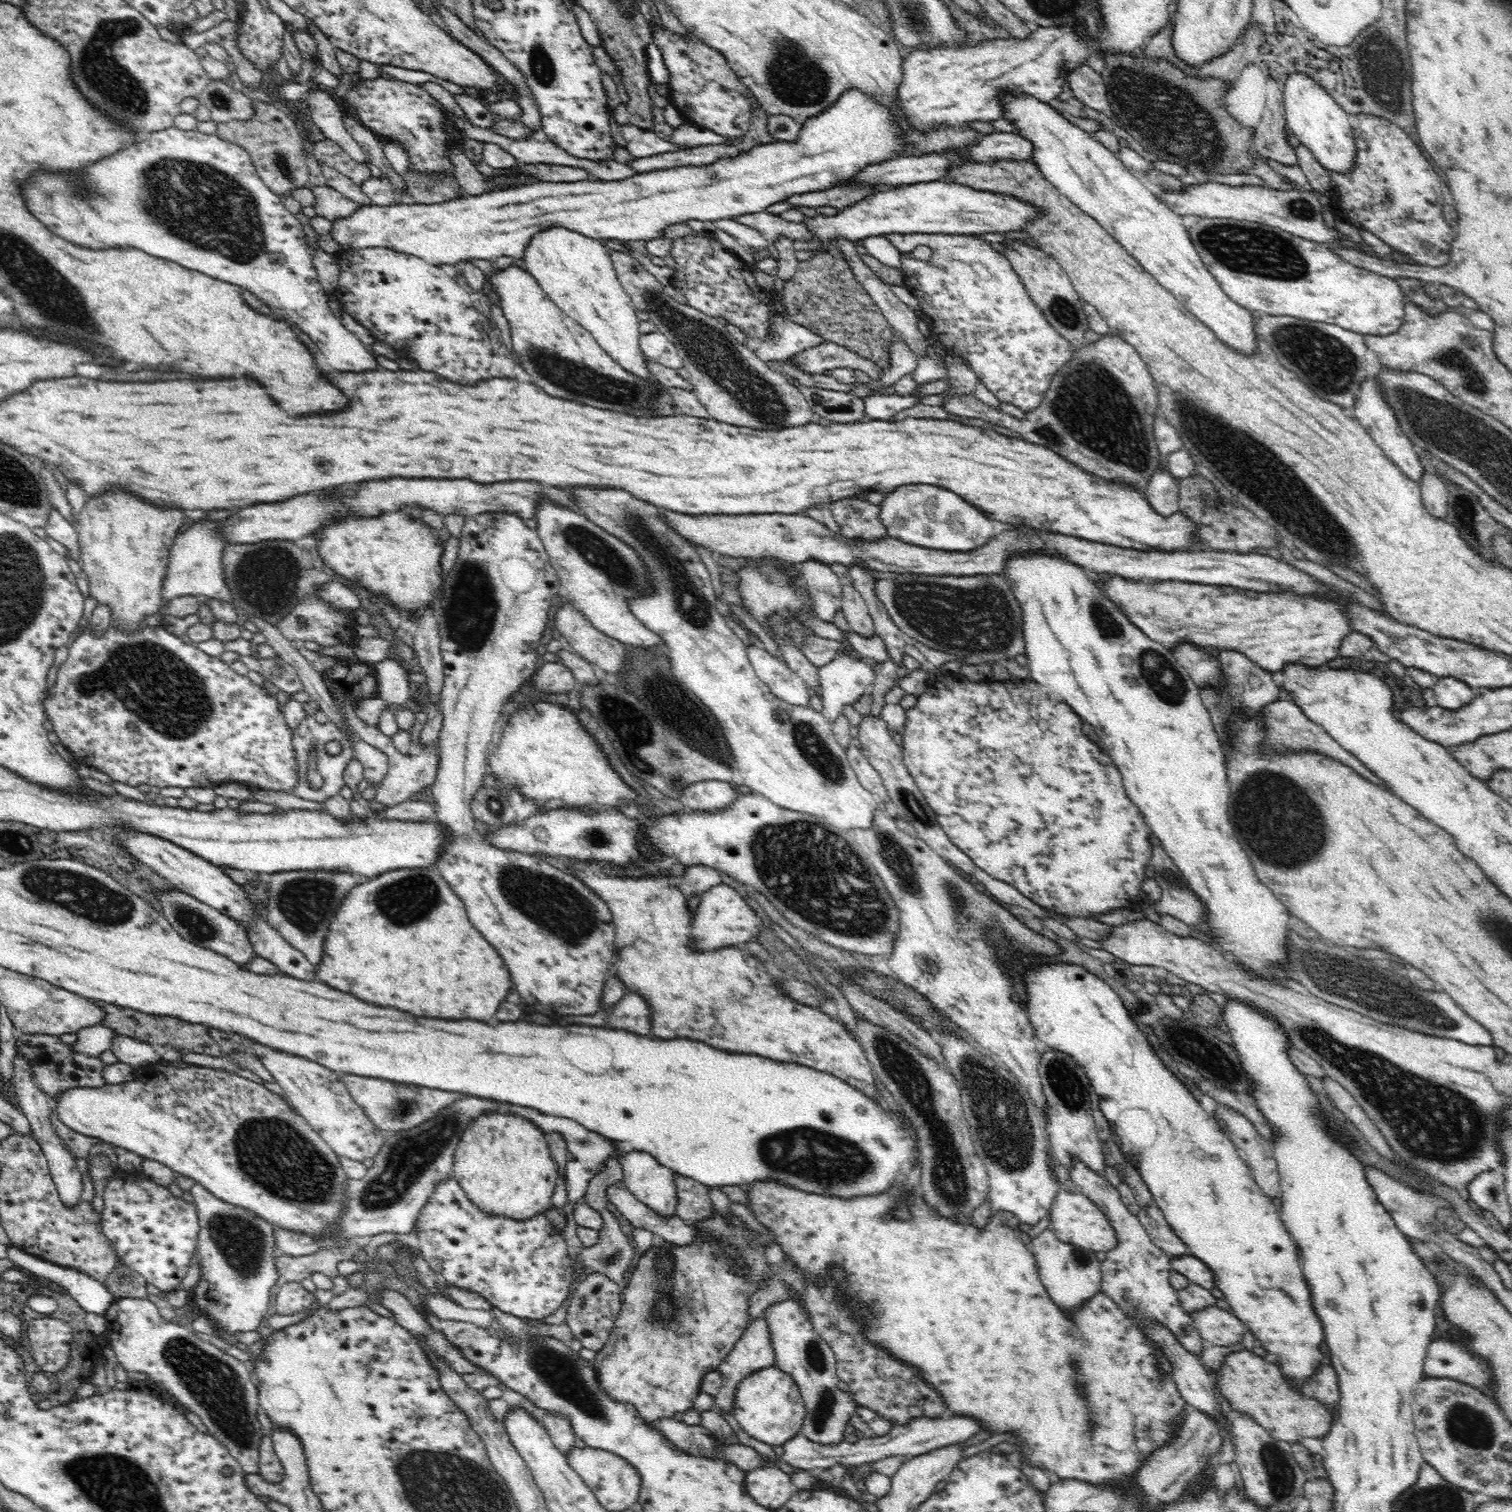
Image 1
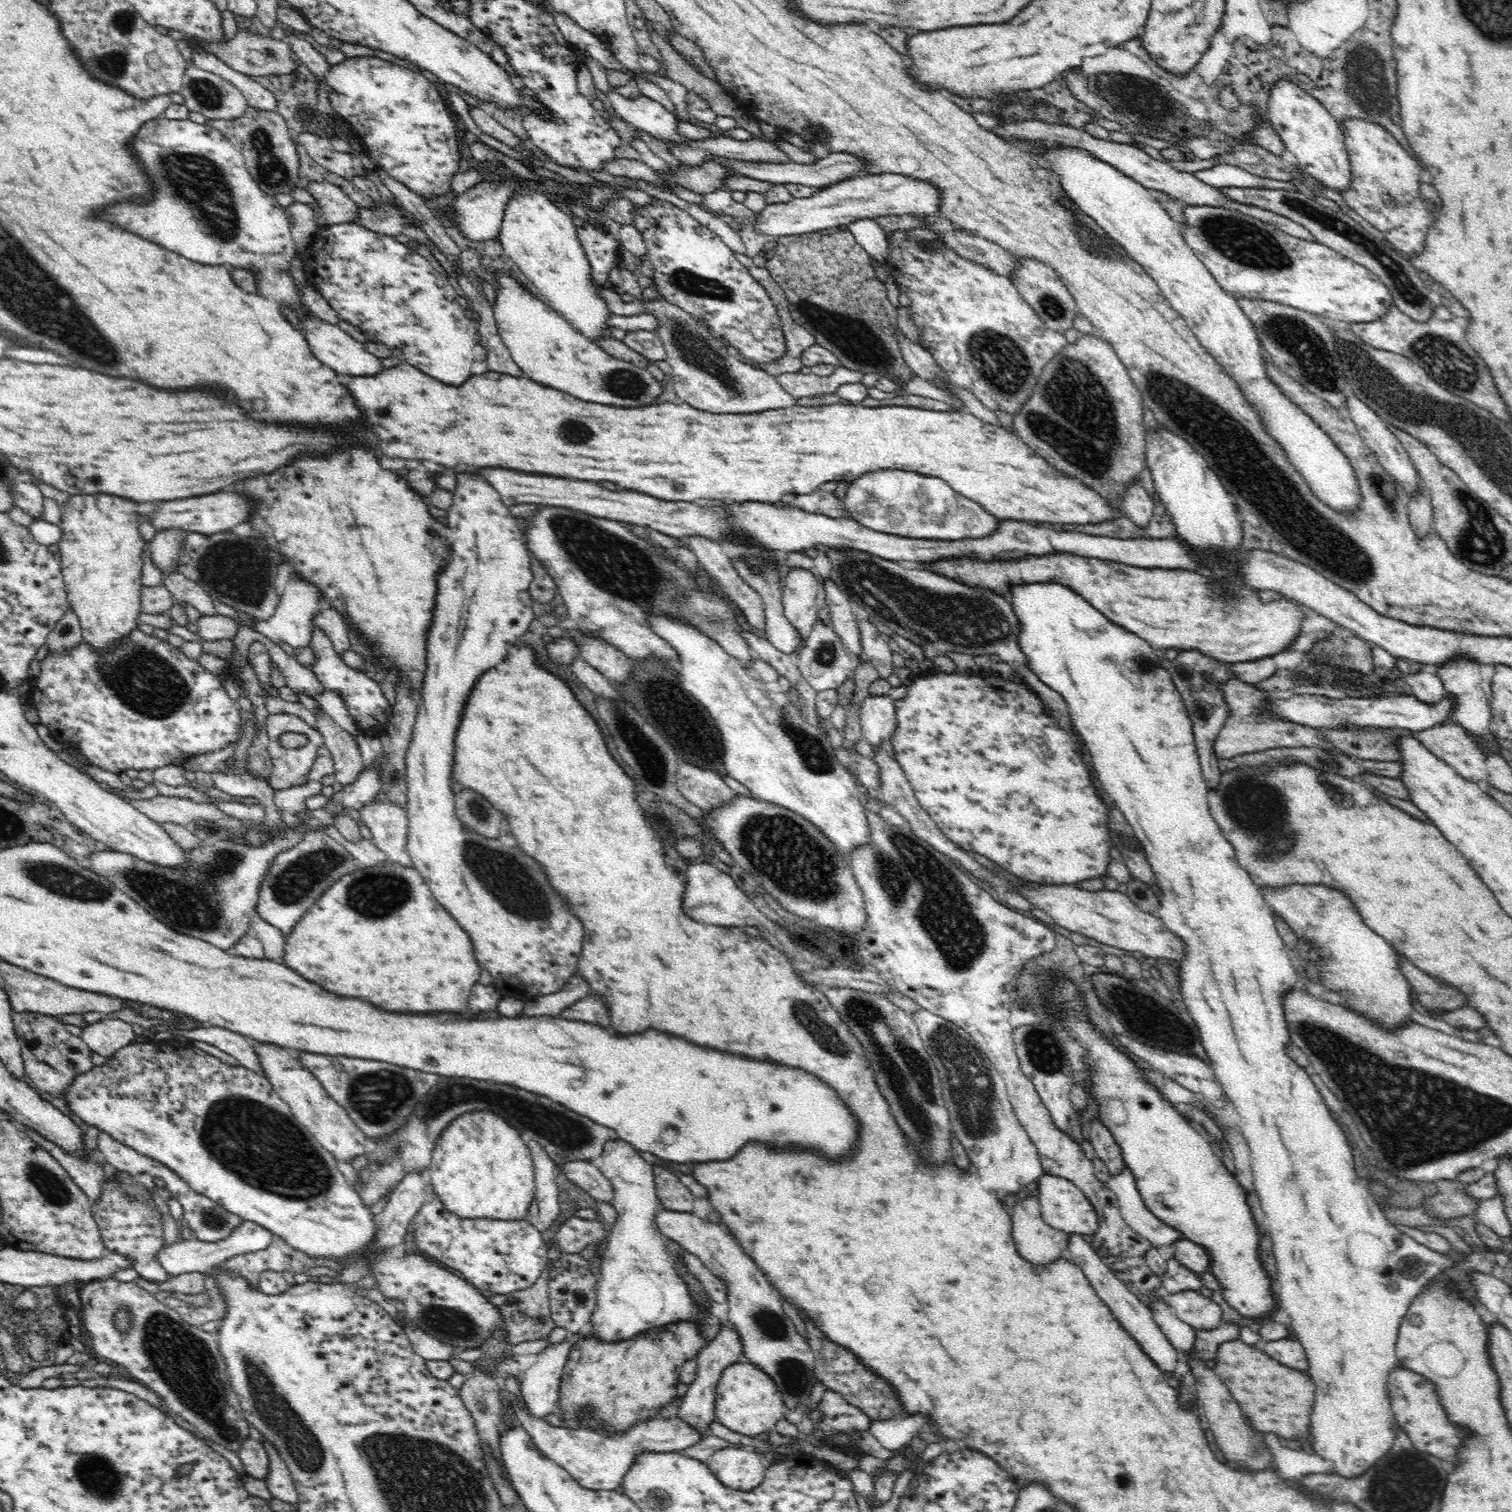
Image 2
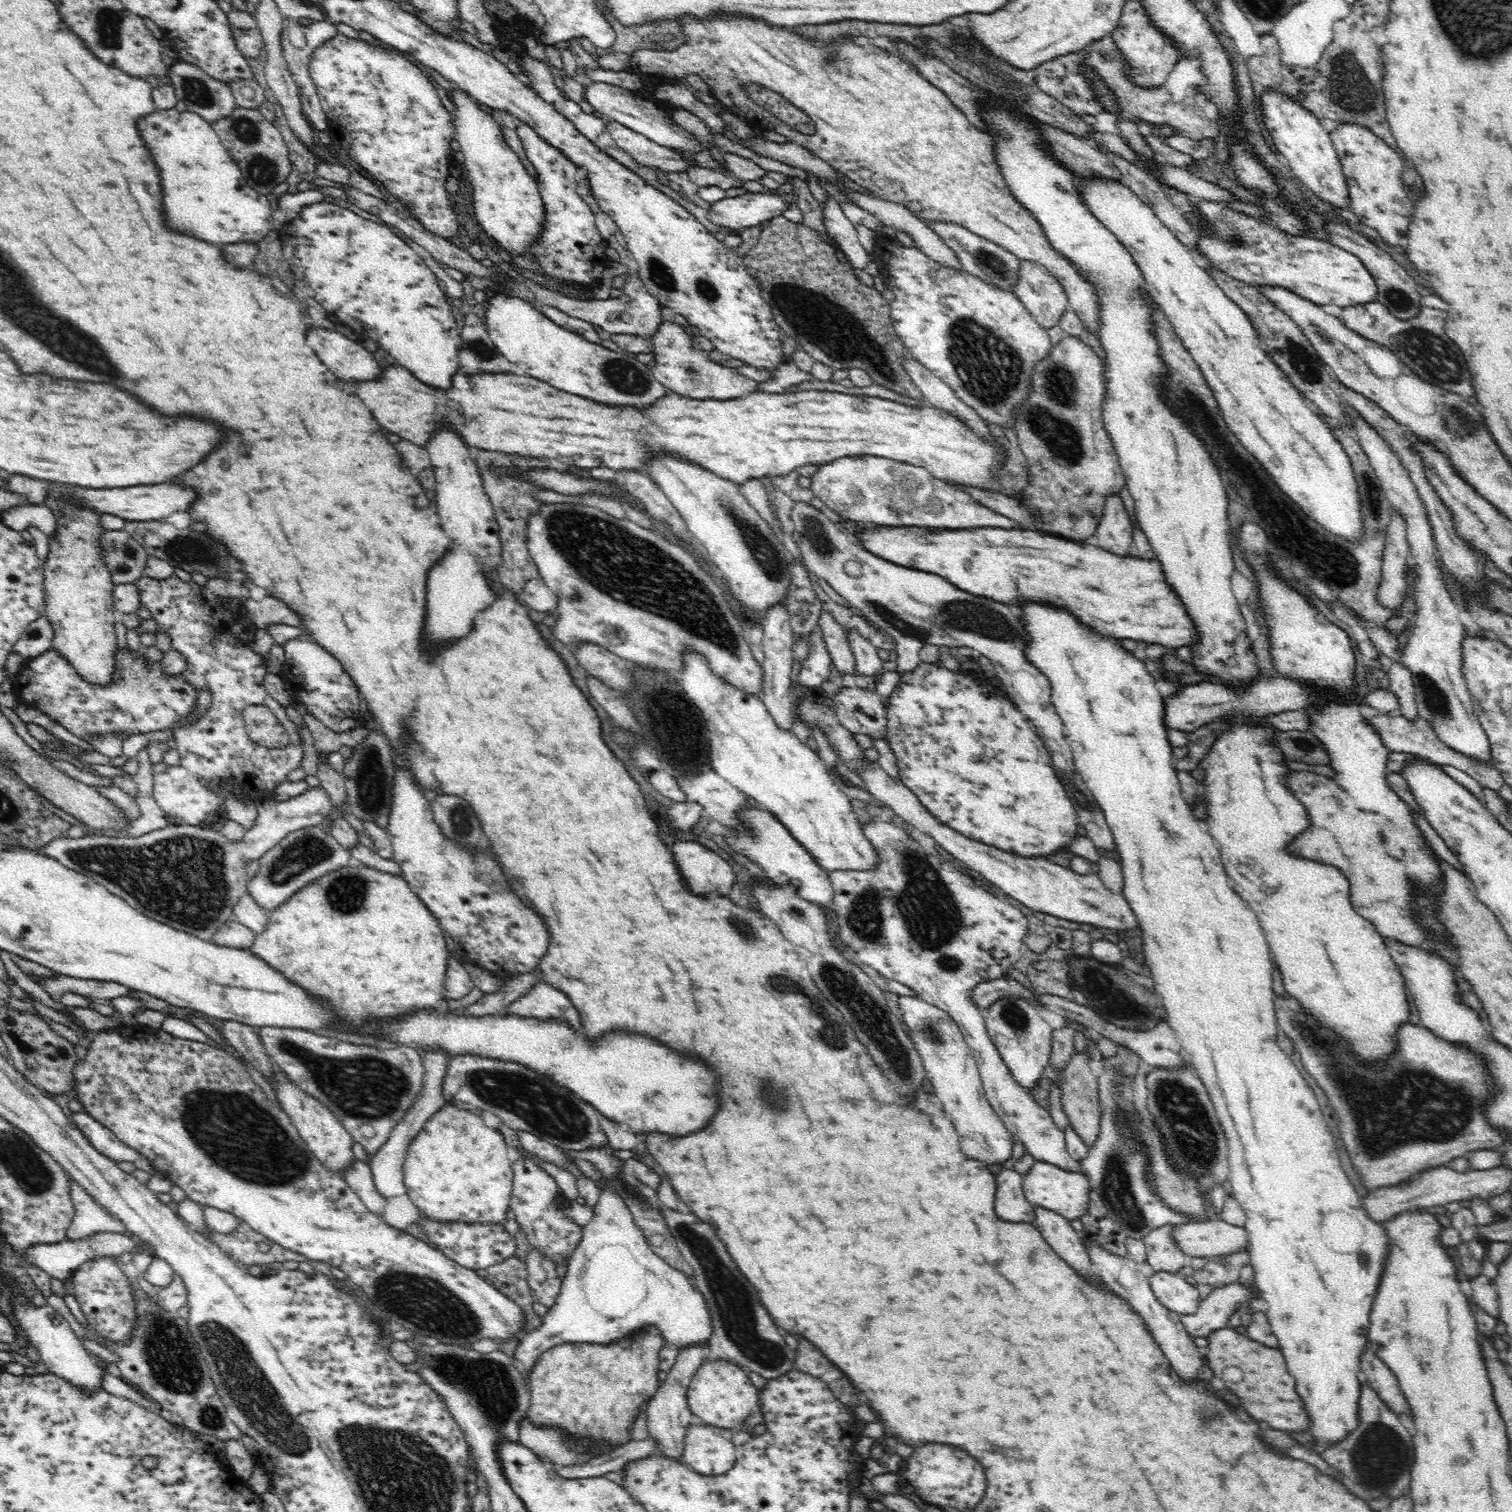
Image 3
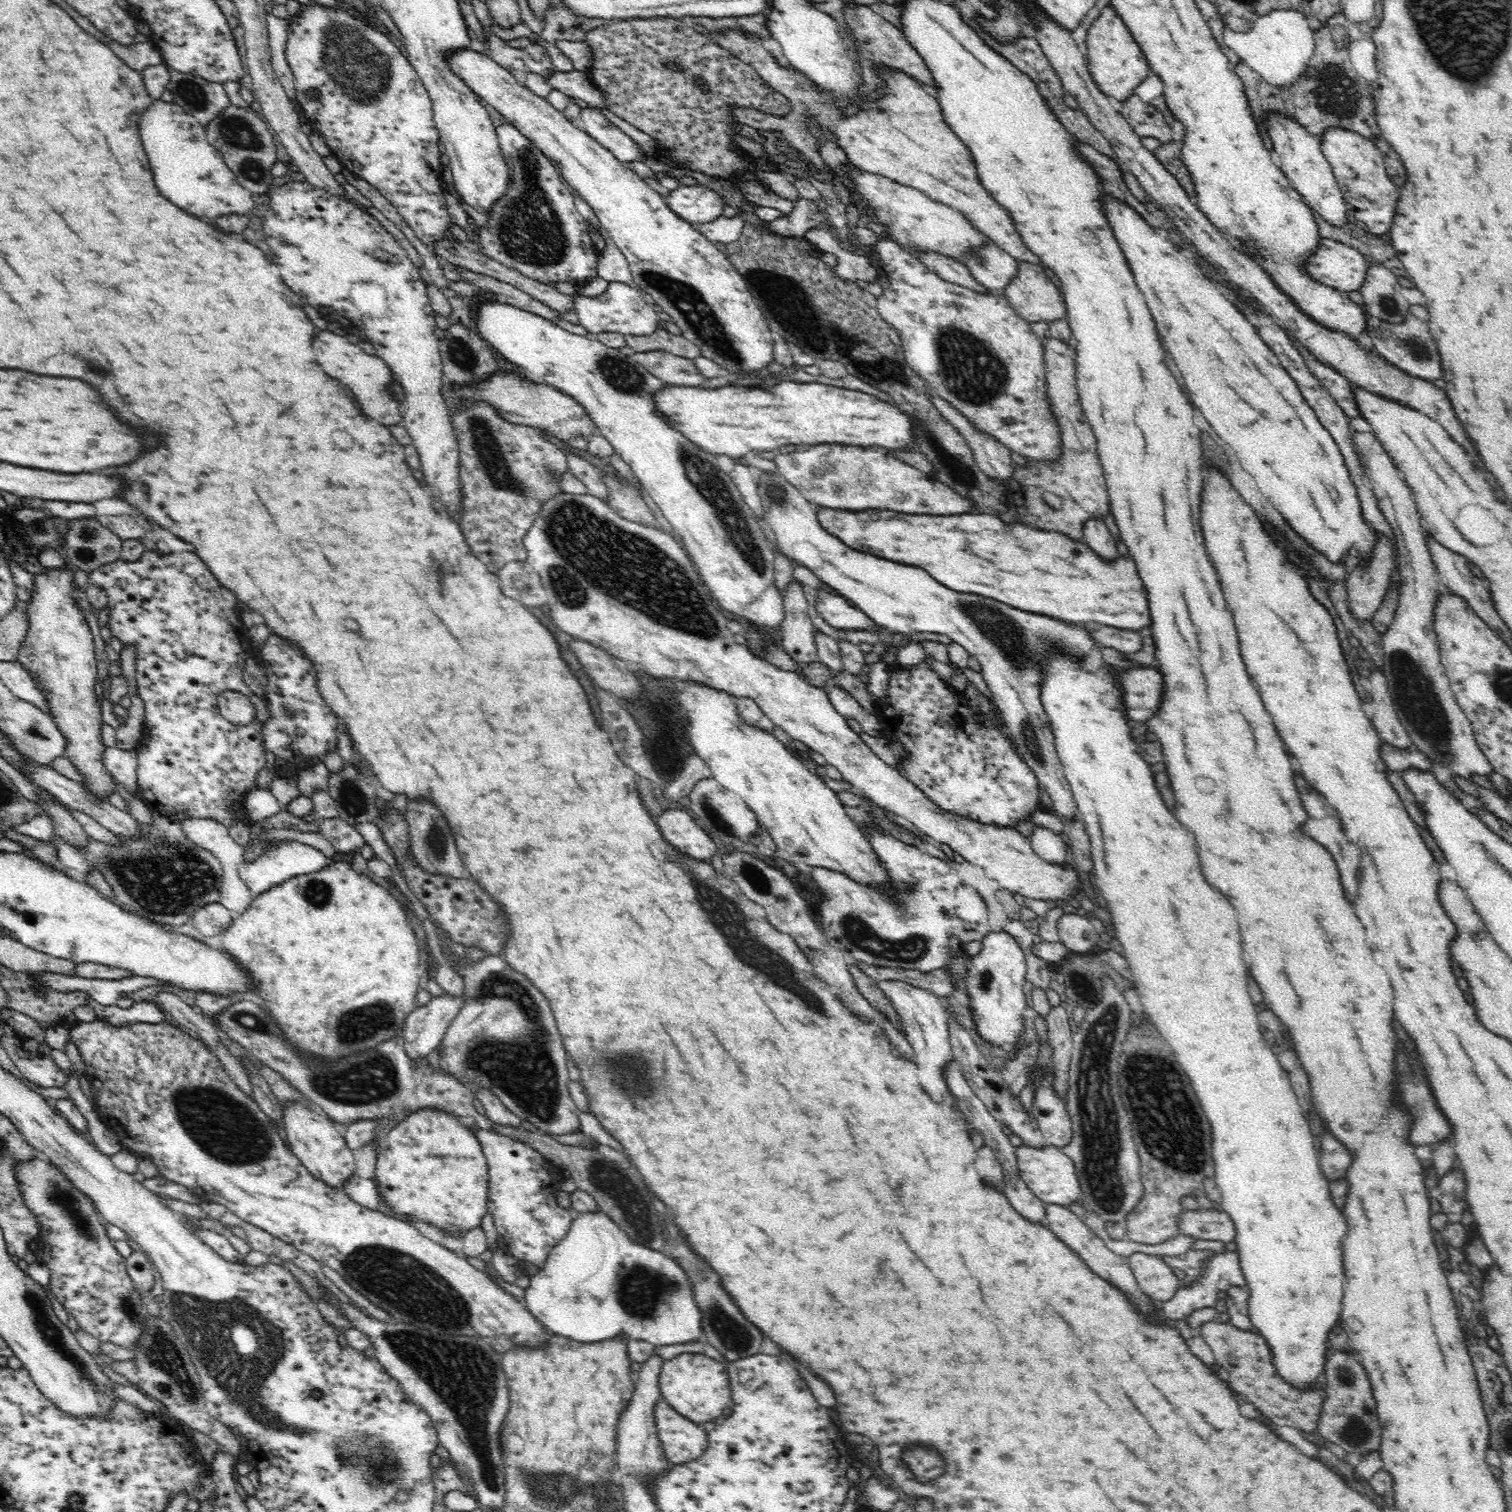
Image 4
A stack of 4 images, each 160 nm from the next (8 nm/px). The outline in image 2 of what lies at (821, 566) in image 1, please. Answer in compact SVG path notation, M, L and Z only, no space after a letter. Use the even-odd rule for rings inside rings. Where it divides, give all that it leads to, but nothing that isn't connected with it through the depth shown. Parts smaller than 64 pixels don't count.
M800 567L790 568L783 580L784 615L792 623L792 626L796 627L801 636L808 636L814 624L820 620L818 619L818 598L824 594L824 582L824 579L820 580L808 569Z

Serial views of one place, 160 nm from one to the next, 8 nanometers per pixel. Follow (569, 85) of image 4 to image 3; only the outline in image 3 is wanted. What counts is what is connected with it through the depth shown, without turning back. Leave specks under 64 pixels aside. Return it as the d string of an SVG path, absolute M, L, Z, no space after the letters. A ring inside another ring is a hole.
M591 82L590 86L585 88L583 96L585 96L585 100L588 100L594 106L597 115L601 115L607 120L623 124L635 132L646 136L646 138L652 139L652 142L678 150L678 152L687 152L691 156L699 159L708 151L706 145L700 142L698 137L694 137L686 128L682 128L680 124L673 122L653 102L644 100L641 96L634 94L633 91L604 82Z

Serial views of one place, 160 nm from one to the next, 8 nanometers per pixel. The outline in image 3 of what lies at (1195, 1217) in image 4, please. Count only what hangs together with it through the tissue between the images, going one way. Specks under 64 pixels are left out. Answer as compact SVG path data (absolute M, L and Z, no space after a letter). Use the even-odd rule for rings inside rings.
M1214 1217L1211 1221L1188 1221L1177 1226L1173 1229L1173 1239L1188 1257L1208 1258L1244 1251L1247 1232Z

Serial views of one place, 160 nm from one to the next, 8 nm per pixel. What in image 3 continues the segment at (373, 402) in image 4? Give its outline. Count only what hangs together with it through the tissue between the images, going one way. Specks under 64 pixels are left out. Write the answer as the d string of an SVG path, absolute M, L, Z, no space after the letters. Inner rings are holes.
M314 328L310 330L310 346L342 380L374 380L382 372L380 364L368 350L338 332Z

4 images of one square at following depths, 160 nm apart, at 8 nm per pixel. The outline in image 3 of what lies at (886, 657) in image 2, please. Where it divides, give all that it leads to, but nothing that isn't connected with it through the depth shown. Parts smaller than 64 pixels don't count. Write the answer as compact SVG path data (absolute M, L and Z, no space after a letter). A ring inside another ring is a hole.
M856 629L849 630L847 637L855 656L855 675L877 677L885 671L884 661L880 659L878 649L869 639Z

